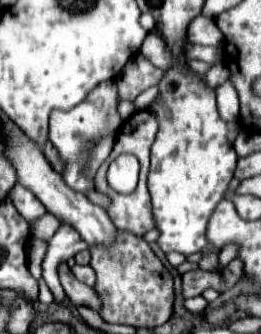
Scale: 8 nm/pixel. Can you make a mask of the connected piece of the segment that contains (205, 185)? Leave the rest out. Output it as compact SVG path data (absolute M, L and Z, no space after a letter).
M178 68L166 72L166 76L160 82L160 94L156 96L150 110L156 110L156 114L160 114L160 130L156 134L156 142L152 144L152 156L150 156L152 164L148 172L152 216L154 216L156 230L160 232L156 242L164 254L180 252L184 256L190 256L210 246L206 238L206 228L214 208L226 196L230 180L234 178L238 156L232 138L236 138L238 128L234 128L234 124L228 124L220 118L214 90Z

